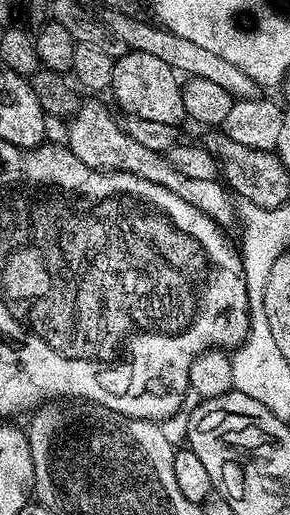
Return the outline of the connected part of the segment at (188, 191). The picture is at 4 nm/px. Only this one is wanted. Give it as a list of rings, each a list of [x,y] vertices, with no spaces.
[[[86,99],[77,113],[68,121],[69,140],[67,140],[67,147],[72,150],[81,162],[86,162],[87,166],[92,168],[130,172],[133,175],[145,177],[148,181],[155,181],[165,188],[173,189],[173,192],[191,202],[205,215],[217,218],[220,217],[219,214],[228,212],[228,191],[222,181],[218,179],[201,179],[195,184],[185,182],[181,178],[182,172],[177,170],[174,164],[170,162],[168,155],[150,150],[133,140],[124,125],[121,122],[119,124],[110,110],[97,100],[100,99]]]

